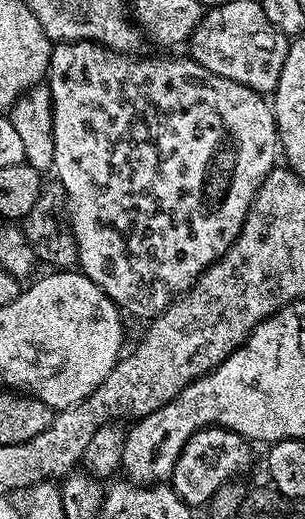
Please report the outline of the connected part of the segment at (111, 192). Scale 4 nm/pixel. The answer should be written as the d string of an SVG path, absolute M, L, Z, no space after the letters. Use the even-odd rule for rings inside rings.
M65 41L56 44L51 50L51 67L49 70L49 88L52 95L52 119L53 119L53 157L55 159L53 173L56 173L58 184L62 185L65 195L67 196L67 211L71 223L71 230L75 236L77 249L79 251L78 268L86 277L93 279L93 283L97 283L97 287L101 287L101 291L105 291L105 295L109 295L109 299L113 299L113 303L118 305L124 314L132 313L135 317L147 317L146 319L154 319L159 314L164 313L171 302L176 297L183 296L190 289L191 284L198 281L204 271L210 267L214 261L221 255L225 255L225 251L229 251L229 247L237 239L237 235L241 231L241 227L245 223L245 219L249 215L249 207L253 203L253 199L257 195L257 191L261 187L261 183L271 174L272 169L276 168L278 158L281 153L279 144L279 128L275 122L275 111L272 102L266 96L257 91L253 91L249 87L245 87L241 83L233 83L233 79L225 79L221 75L213 75L205 67L201 67L196 61L183 57L139 57L143 55L132 55L130 53L117 53L114 49L107 49L104 45L98 45L95 41Z

